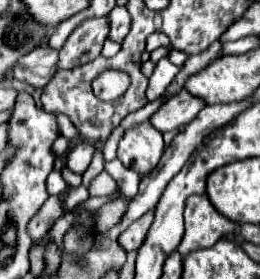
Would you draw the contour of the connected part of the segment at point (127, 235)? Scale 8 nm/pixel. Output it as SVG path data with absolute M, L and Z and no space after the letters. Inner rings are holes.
M154 211L144 213L138 221L134 221L134 225L128 225L128 229L118 237L118 243L122 245L124 251L136 251L142 245L144 237L152 225L152 219L154 219Z

